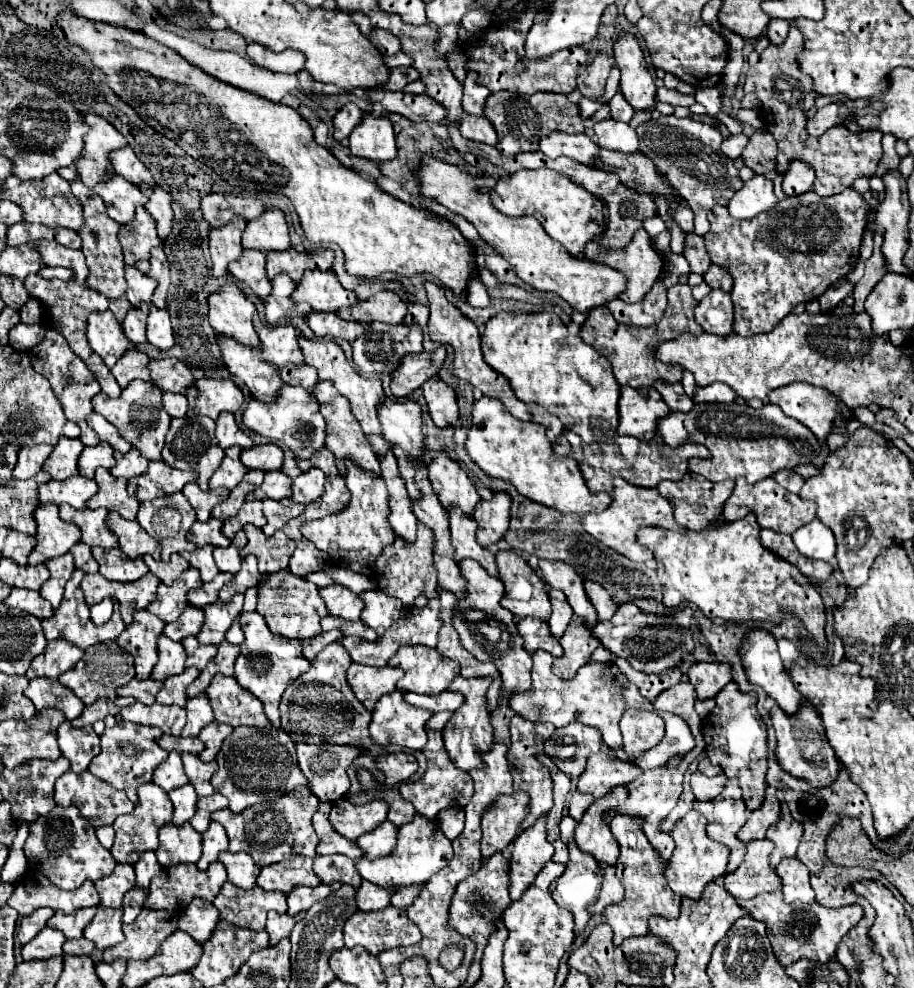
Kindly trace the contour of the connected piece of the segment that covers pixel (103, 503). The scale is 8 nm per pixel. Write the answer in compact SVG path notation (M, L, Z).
M97 469L95 471L95 481L99 485L97 495L85 503L87 509L97 509L105 507L107 511L115 511L125 519L135 519L139 511L139 499L127 493L127 481L113 477L107 469Z

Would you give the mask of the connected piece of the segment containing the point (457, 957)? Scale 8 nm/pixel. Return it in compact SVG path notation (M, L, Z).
M451 947L451 951L447 949L443 955L441 955L441 963L447 967L447 969L455 969L463 959L463 953L457 949L457 947Z

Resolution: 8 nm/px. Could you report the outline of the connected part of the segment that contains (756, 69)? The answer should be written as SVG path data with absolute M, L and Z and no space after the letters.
M791 23L789 37L781 45L769 45L757 65L753 65L747 71L743 91L745 93L755 93L761 101L761 111L763 111L763 121L767 131L775 137L777 147L779 147L779 157L777 157L777 171L785 173L789 163L795 159L801 159L809 163L815 173L815 193L821 197L837 195L845 191L847 187L853 185L855 179L859 177L873 177L877 171L877 163L883 155L881 151L881 131L869 129L869 131L849 131L845 125L835 125L831 127L825 135L813 137L807 133L807 117L805 117L805 107L815 105L817 93L813 91L813 79L797 67L797 55L801 53L801 47L805 47L805 39L801 35L801 29Z

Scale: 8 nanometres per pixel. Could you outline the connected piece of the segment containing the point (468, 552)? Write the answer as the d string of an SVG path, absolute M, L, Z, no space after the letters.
M449 509L449 521L451 521L451 541L453 547L457 549L455 559L475 559L481 563L481 567L485 571L489 571L489 575L497 577L497 565L495 565L495 555L489 553L487 549L483 549L477 539L475 539L475 531L477 531L477 521L473 517L463 515L457 509Z

